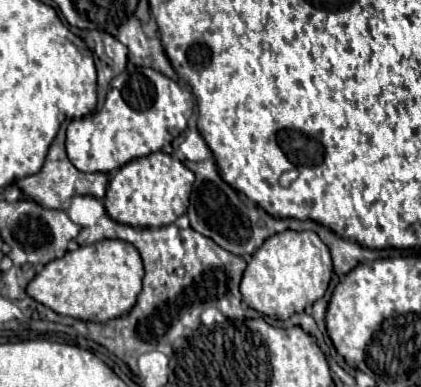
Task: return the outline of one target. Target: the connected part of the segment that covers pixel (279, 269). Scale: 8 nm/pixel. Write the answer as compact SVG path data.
M283 231L271 235L251 257L243 279L241 297L255 311L273 317L289 319L293 313L303 311L321 299L329 287L333 275L333 263L327 245L315 231Z

